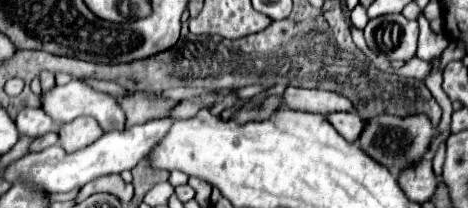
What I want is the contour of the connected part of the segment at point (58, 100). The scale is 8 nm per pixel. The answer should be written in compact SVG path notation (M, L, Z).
M72 79L66 85L54 85L50 91L42 91L40 103L42 103L42 109L58 123L68 123L76 117L90 115L100 123L100 127L104 131L122 131L124 129L124 111L120 109L116 99L108 93L100 93L100 91L88 87L86 83L82 83L78 79Z

